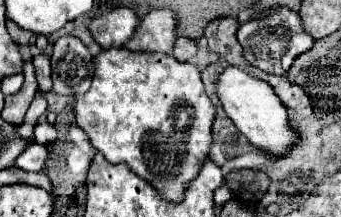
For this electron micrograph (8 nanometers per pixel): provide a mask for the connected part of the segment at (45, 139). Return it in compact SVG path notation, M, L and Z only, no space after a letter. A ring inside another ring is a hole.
M41 122L41 124L35 126L35 142L39 142L39 144L49 144L49 142L55 140L55 136L57 136L55 126L51 126L51 124L47 124L47 122Z

